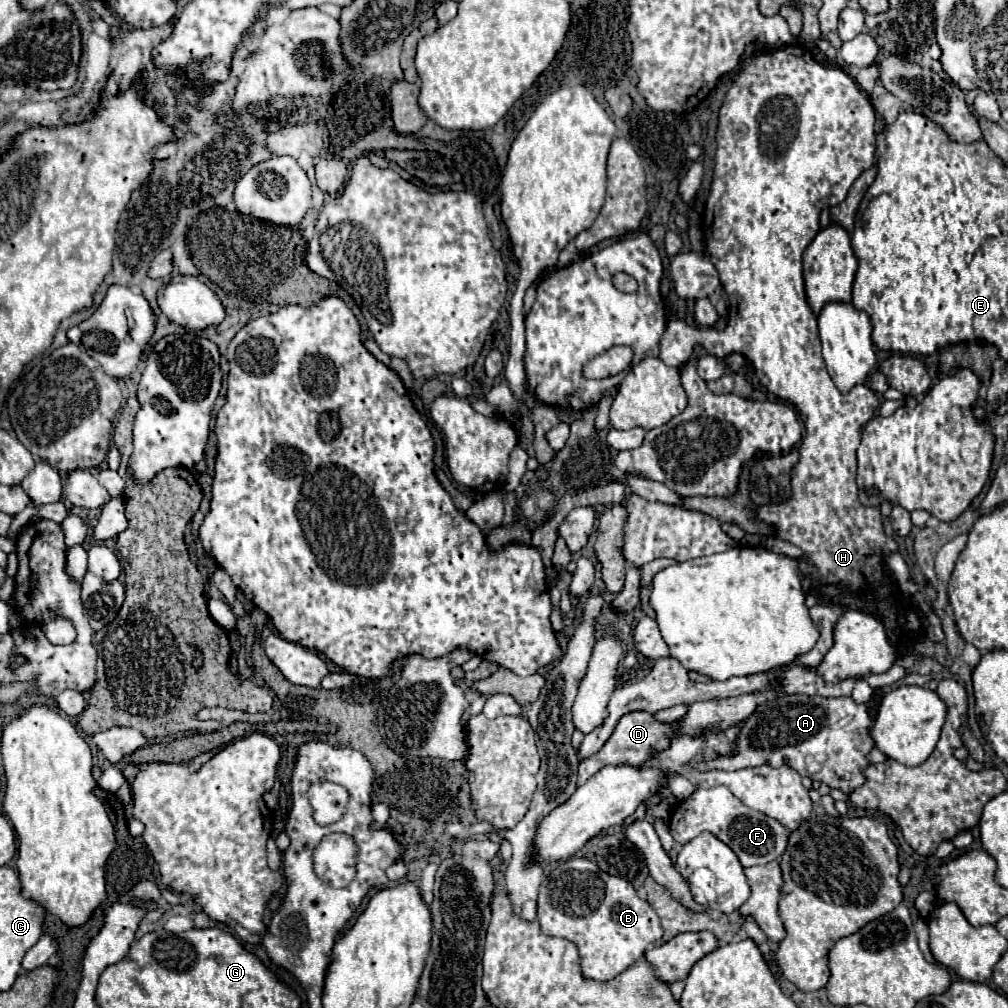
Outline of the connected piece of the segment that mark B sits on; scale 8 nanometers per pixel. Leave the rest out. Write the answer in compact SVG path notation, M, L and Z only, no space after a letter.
M585 858L561 862L547 874L539 888L537 920L547 936L575 942L583 976L597 982L611 980L627 970L643 956L649 944L663 936L659 916L649 902L641 900L627 880L603 872L595 862Z

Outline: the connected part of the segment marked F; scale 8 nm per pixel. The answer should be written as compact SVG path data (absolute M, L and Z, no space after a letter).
M727 786L717 788L699 788L685 800L677 802L671 818L669 818L669 832L679 844L687 844L701 832L715 834L721 842L725 842L739 858L743 866L755 866L755 864L769 864L773 860L779 860L789 838L789 830L775 818L761 816L759 812L751 810L743 802L739 802Z

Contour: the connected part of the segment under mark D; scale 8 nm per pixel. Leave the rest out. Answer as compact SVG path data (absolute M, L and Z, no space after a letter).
M631 712L631 714L625 714L619 724L615 726L611 738L605 742L605 746L593 754L591 758L585 758L581 760L579 764L579 778L577 778L577 784L585 784L587 778L591 778L597 770L601 770L603 766L621 766L621 764L641 764L645 760L649 760L651 752L661 752L669 746L669 736L673 734L671 726L669 724L661 724L653 718L653 714L647 714L647 712Z

